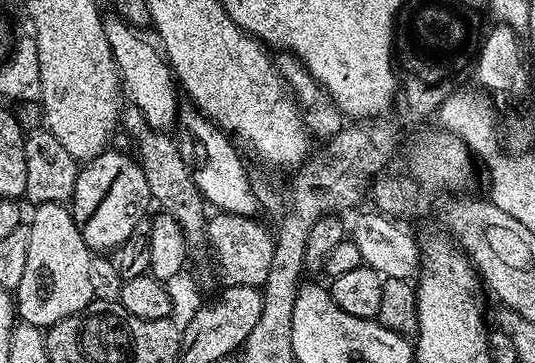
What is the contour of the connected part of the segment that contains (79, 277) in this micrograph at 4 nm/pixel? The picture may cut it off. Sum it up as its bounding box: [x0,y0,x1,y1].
[16,204,95,330]

